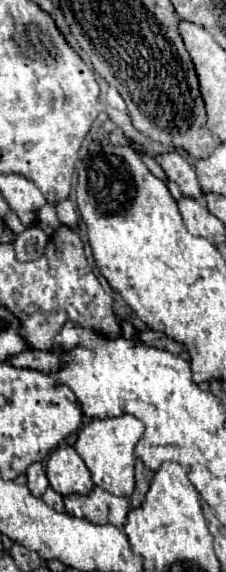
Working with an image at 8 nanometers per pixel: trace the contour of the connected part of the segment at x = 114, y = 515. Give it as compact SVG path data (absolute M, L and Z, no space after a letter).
M94 487L90 495L68 495L66 501L66 513L78 519L88 519L96 525L112 523L114 527L122 529L126 523L130 501L126 497L116 497L100 487Z

